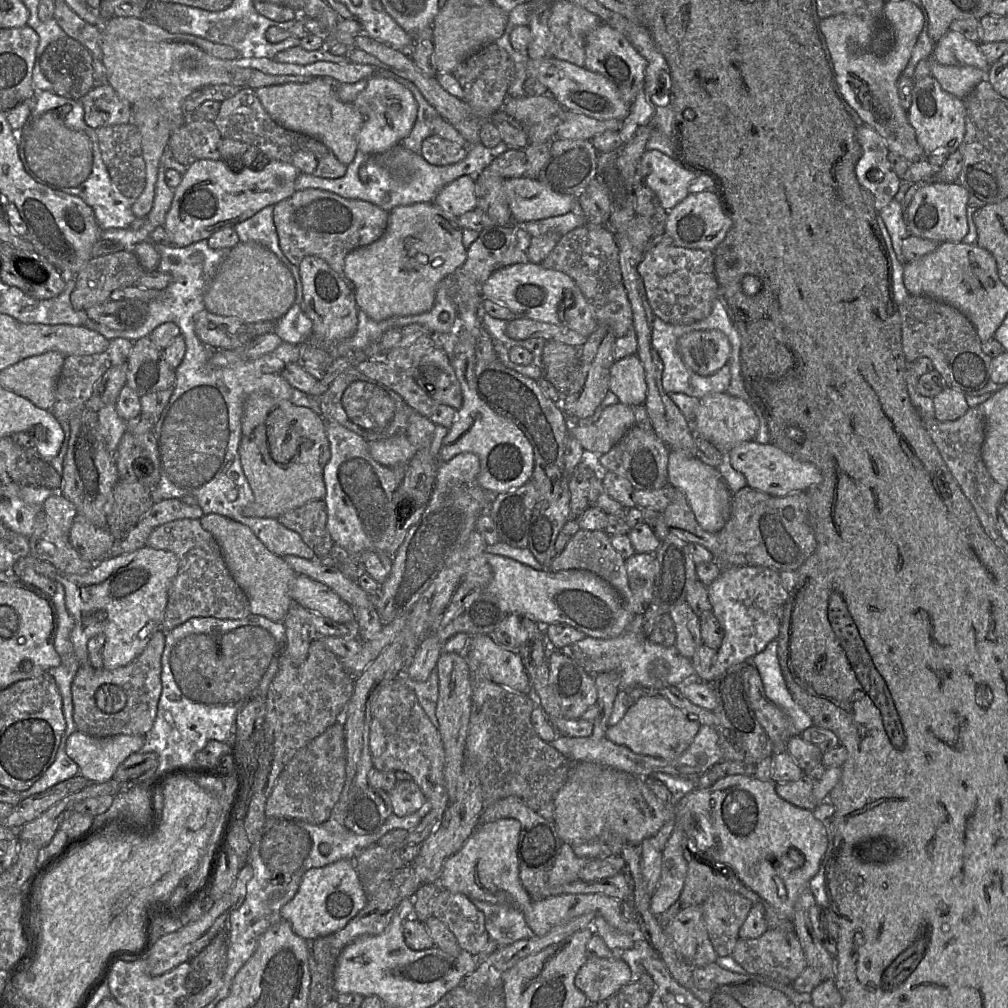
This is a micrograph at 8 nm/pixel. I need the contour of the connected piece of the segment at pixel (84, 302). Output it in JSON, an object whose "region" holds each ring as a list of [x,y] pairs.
{"region":[[[118,251],[91,258],[74,276],[75,288],[71,294],[71,304],[76,310],[89,307],[110,300],[115,290],[135,286],[139,278],[145,273],[134,251]]]}

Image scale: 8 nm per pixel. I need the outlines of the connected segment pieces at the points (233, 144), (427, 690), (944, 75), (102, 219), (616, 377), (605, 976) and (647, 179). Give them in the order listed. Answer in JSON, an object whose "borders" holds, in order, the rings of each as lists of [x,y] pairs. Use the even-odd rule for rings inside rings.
{"borders":[[[[222,138],[219,144],[219,152],[228,166],[243,168],[251,167],[254,170],[261,170],[270,161],[256,147],[229,138]]],[[[435,668],[427,680],[416,681],[409,677],[406,669],[400,673],[398,678],[406,684],[417,696],[418,702],[433,723],[438,728],[439,723],[436,716],[436,703],[438,700],[439,678]]],[[[933,60],[931,75],[944,91],[964,100],[978,83],[986,79],[987,71],[974,66],[942,65]]],[[[38,91],[31,100],[31,114],[20,130],[14,130],[18,152],[27,173],[36,181],[68,194],[80,197],[92,207],[98,225],[102,230],[110,228],[129,228],[136,216],[132,211],[133,199],[122,195],[113,185],[104,164],[95,129],[84,120],[84,107],[80,100],[57,95],[54,91]]],[[[637,354],[614,362],[610,371],[609,389],[620,403],[629,406],[644,404],[647,384],[643,364]]],[[[618,955],[610,958],[589,957],[586,963],[579,969],[575,977],[575,986],[583,992],[588,1003],[597,1004],[613,995],[633,981],[633,975],[629,965]]],[[[659,150],[644,152],[640,175],[641,182],[657,194],[667,212],[687,197],[689,185],[697,177]]]]}

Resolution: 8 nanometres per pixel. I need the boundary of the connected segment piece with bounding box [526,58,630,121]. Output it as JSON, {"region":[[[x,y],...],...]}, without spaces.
{"region":[[[557,58],[527,59],[526,73],[536,78],[566,111],[579,113],[597,120],[624,120],[630,105],[619,95],[615,86],[604,76]]]}

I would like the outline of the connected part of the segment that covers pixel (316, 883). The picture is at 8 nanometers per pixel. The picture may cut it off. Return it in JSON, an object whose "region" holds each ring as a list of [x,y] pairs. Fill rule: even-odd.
{"region":[[[342,859],[307,870],[302,876],[297,893],[281,908],[280,915],[281,919],[291,924],[297,935],[311,941],[345,927],[367,902],[368,896],[360,881],[354,860]]]}

